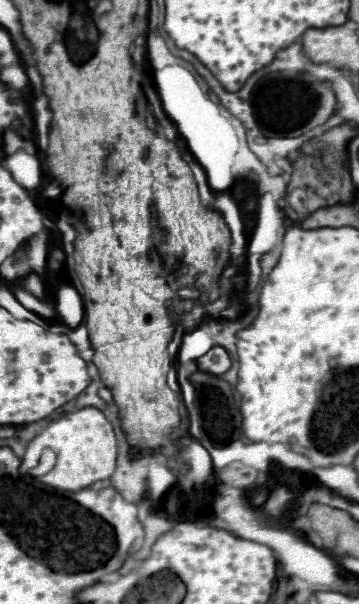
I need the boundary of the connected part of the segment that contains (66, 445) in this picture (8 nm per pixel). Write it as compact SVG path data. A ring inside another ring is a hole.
M81 408L77 412L65 414L53 422L49 422L41 434L37 434L23 456L21 462L21 474L37 466L39 454L43 448L51 448L57 454L57 464L55 468L41 476L39 482L65 490L65 492L77 492L83 488L89 488L97 480L107 480L115 472L115 462L117 462L117 440L111 422L105 418L103 412L97 408Z

